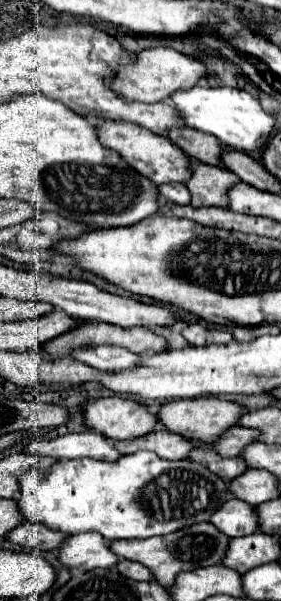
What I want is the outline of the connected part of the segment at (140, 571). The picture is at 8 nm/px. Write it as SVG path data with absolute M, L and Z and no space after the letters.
M121 560L121 562L117 562L117 570L119 570L121 576L131 578L131 580L137 580L137 582L141 582L141 580L153 580L151 572L145 570L145 566L141 566L141 564L137 564L137 562Z

